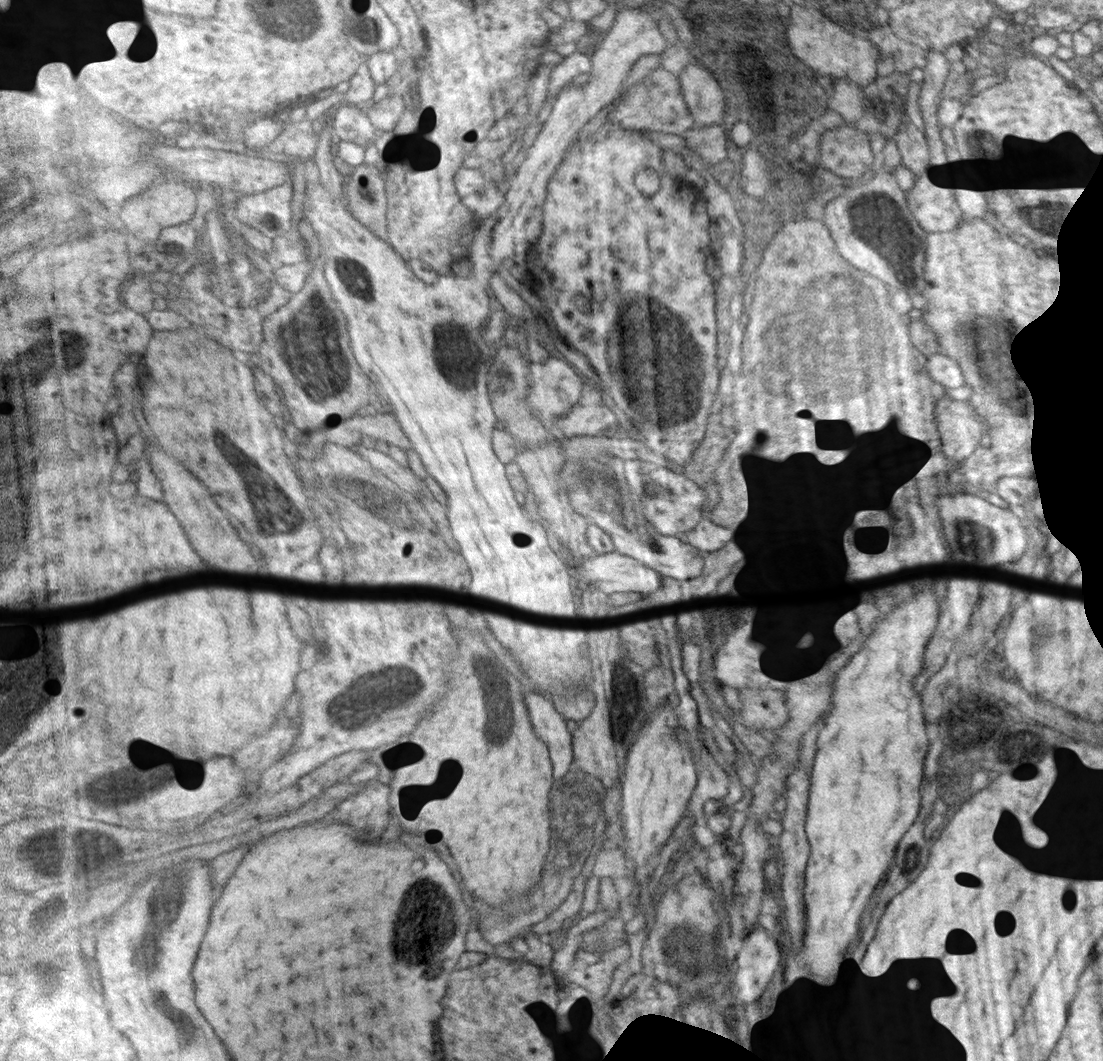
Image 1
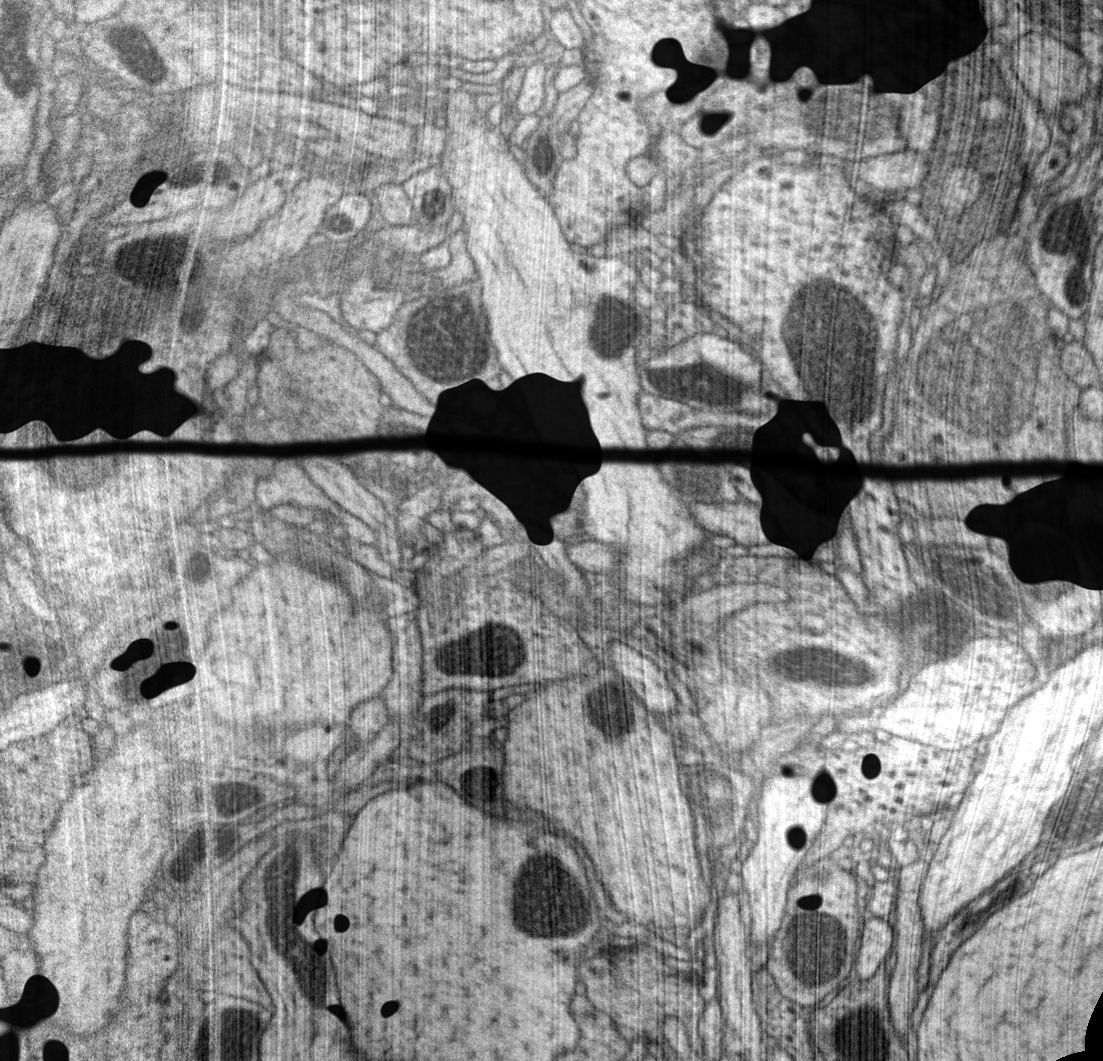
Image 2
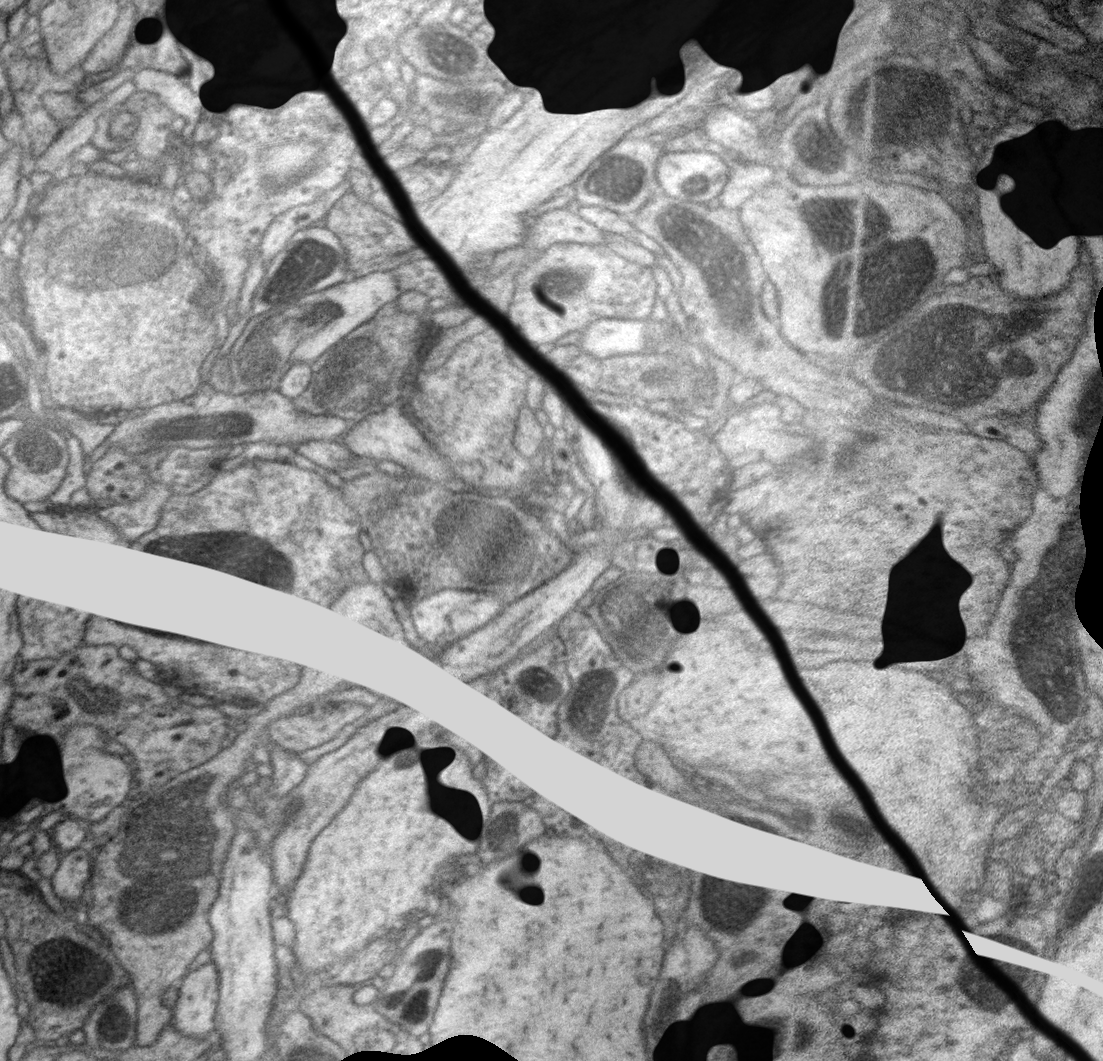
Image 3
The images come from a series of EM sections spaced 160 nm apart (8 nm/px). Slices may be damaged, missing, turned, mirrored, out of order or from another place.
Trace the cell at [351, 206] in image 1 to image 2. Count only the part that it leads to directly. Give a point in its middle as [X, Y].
[542, 149]

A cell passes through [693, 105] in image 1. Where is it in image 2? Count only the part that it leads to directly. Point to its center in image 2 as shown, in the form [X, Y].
[917, 122]

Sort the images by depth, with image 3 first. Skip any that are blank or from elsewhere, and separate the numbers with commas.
3, 2, 1

